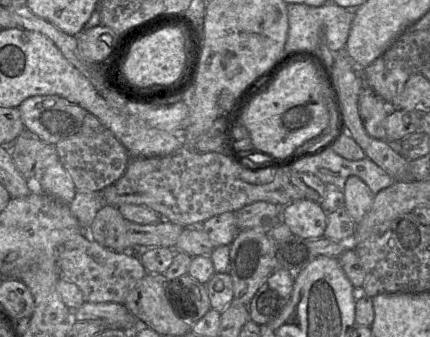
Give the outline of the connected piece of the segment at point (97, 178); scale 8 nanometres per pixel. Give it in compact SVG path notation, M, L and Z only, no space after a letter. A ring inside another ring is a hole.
M87 112L80 130L56 145L56 153L71 176L77 191L102 191L125 172L130 154L124 145L93 114Z

